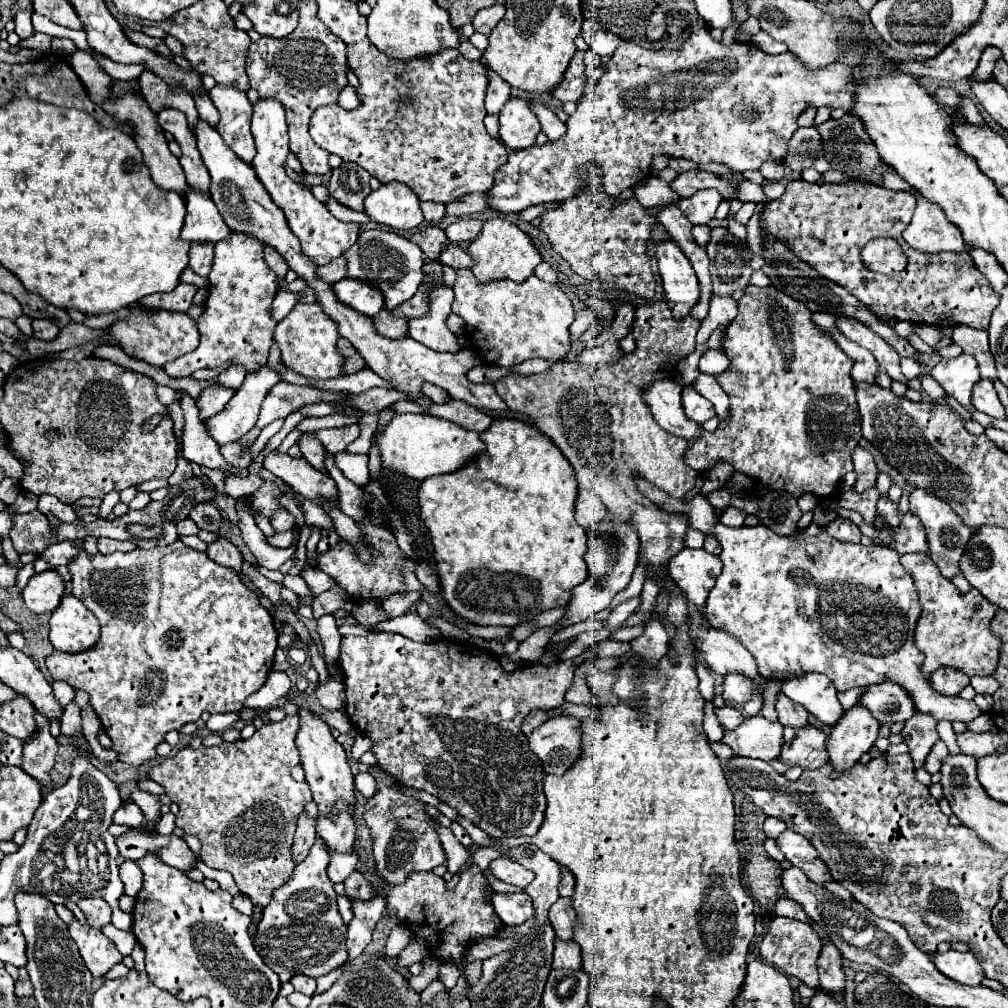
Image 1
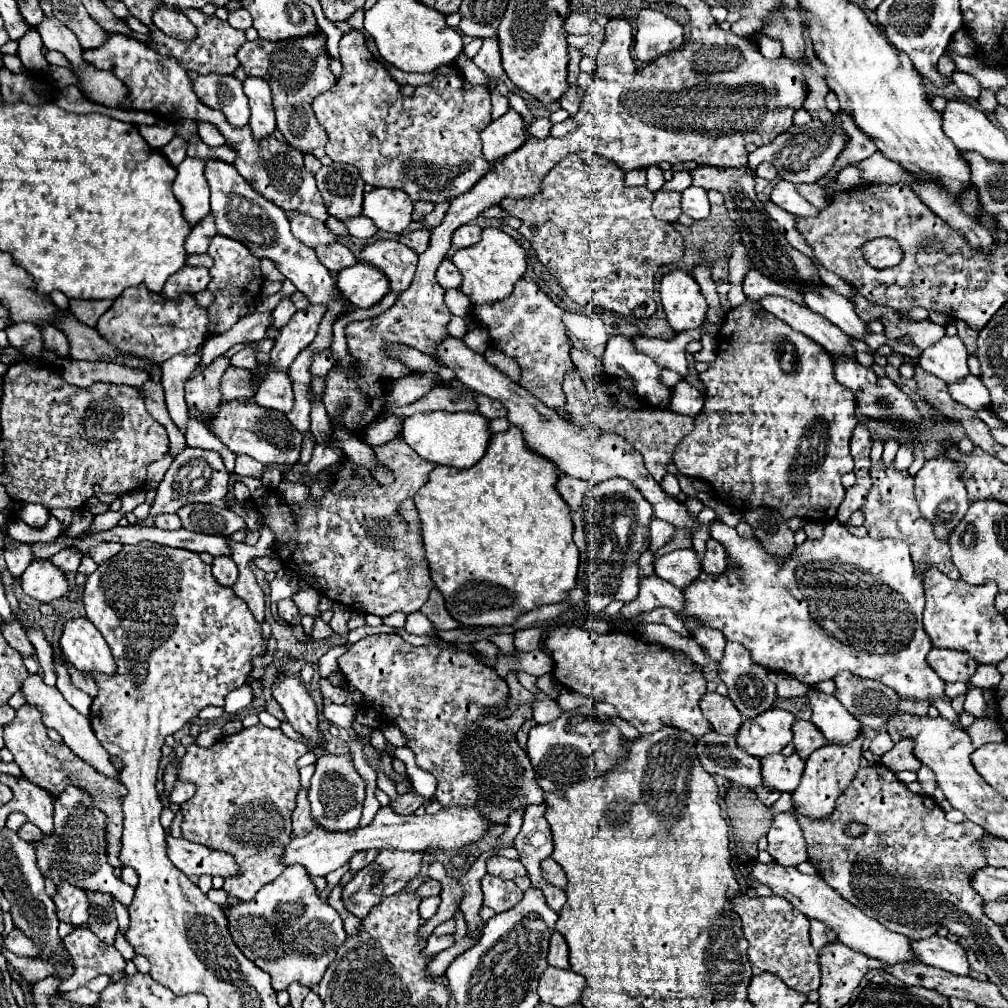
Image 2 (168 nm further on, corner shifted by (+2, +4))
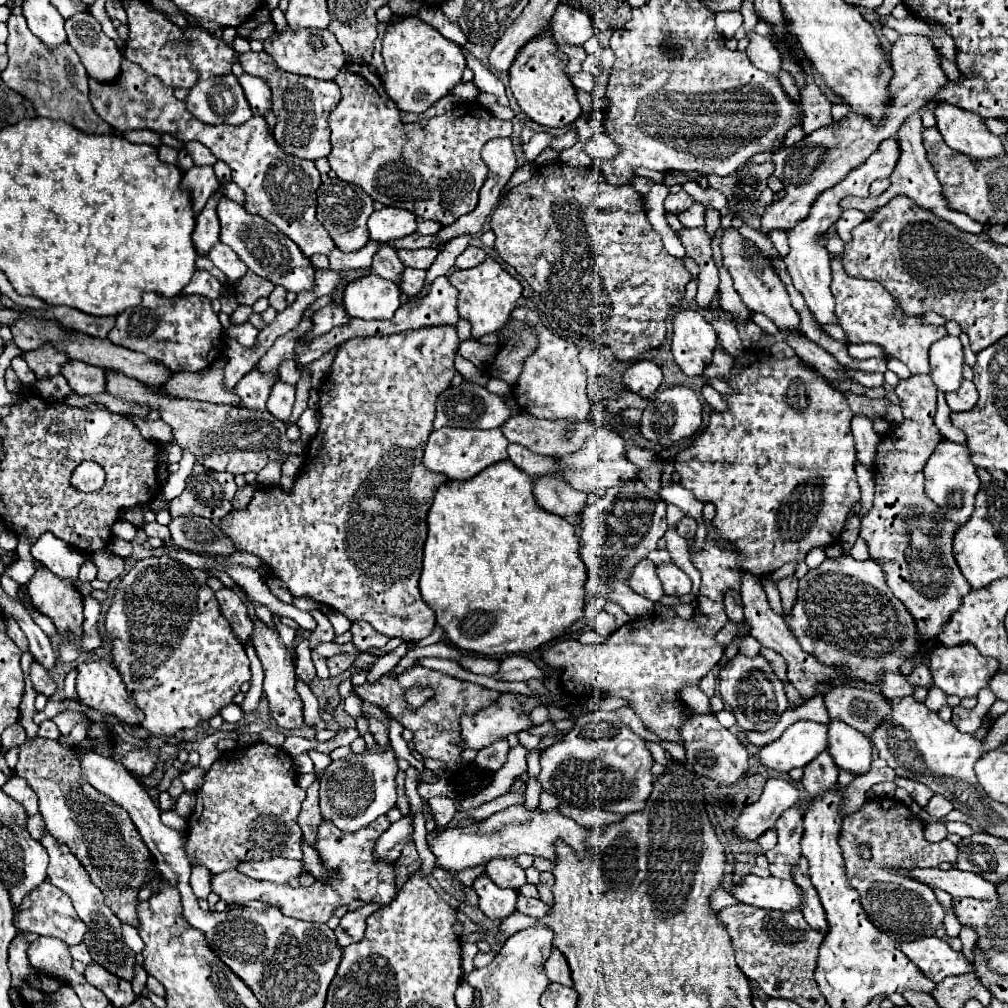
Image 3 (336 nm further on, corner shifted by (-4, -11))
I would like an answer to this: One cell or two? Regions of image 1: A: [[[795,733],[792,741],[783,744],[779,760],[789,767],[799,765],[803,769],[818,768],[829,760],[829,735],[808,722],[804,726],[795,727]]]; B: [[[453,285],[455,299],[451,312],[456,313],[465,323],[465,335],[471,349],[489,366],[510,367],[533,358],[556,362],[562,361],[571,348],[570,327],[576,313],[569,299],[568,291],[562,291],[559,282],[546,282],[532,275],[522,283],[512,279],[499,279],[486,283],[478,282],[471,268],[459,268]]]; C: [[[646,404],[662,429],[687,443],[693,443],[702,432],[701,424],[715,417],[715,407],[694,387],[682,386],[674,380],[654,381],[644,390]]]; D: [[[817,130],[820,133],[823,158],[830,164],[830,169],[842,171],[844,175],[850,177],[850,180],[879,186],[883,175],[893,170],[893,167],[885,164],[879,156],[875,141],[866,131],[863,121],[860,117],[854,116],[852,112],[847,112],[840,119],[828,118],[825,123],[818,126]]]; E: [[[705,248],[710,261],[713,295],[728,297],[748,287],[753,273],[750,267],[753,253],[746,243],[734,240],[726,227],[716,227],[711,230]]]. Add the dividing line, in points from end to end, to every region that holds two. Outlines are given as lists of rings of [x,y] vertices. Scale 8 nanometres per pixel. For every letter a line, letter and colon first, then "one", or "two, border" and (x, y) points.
A: one
B: one
C: two, border (683, 386), (680, 396), (683, 411), (691, 420), (695, 420), (700, 424)
D: one
E: one

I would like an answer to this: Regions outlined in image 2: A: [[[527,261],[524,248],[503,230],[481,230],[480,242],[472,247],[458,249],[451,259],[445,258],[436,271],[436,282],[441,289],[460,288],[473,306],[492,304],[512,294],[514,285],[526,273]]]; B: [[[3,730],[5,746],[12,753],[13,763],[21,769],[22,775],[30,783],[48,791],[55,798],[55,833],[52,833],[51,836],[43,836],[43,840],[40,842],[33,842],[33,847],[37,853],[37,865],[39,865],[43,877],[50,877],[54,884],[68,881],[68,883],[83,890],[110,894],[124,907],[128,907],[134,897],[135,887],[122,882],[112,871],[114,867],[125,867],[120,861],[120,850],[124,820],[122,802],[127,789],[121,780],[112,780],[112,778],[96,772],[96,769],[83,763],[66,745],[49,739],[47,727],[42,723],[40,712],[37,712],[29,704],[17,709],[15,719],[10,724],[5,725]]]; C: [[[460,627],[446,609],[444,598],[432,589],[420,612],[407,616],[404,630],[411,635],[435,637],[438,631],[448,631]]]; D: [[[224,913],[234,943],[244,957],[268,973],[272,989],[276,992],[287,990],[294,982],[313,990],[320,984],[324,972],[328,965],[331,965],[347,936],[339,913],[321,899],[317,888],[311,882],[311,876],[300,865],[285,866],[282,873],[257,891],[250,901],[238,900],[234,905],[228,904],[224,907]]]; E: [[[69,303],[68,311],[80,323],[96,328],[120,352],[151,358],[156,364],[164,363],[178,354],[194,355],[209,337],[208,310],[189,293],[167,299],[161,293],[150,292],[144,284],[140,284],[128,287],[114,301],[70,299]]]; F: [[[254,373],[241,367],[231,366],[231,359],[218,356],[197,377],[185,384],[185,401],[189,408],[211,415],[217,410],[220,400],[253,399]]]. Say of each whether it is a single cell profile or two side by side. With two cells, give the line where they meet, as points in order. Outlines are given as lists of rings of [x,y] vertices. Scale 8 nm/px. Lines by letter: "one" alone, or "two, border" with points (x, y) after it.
A: two, border (450, 259), (462, 278), (459, 284), (460, 287)
B: two, border (55, 798), (69, 785), (78, 787), (87, 794), (105, 817), (105, 855), (112, 868)
C: two, border (420, 612), (429, 621), (436, 630)
D: one
E: two, border (113, 301), (96, 321), (96, 327)
F: two, border (230, 365), (220, 380), (222, 399)

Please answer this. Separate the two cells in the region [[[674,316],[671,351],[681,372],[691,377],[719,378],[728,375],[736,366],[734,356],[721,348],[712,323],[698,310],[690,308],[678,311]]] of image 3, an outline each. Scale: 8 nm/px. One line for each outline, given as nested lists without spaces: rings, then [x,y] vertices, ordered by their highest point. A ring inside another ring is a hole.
[[[678,308],[675,315],[671,342],[674,361],[686,375],[702,377],[718,344],[714,327],[698,310]]]
[[[717,344],[717,348],[712,353],[712,361],[706,366],[707,368],[703,370],[703,376],[706,378],[719,378],[728,375],[733,368],[736,366],[734,356],[730,355],[728,352],[721,348],[721,345]]]

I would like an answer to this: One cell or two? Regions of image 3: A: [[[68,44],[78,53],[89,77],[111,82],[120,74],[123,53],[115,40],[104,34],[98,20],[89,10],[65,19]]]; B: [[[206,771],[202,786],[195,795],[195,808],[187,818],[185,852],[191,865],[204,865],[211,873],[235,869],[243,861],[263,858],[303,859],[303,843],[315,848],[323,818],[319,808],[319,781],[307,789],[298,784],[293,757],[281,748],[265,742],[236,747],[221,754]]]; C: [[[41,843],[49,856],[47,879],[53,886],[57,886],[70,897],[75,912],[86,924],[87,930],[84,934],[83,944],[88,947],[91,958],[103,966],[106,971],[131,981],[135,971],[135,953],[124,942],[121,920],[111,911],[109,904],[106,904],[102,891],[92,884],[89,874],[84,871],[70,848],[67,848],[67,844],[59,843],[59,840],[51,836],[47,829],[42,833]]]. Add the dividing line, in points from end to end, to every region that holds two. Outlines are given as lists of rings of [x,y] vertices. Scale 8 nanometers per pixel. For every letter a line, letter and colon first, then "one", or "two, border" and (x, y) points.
A: one
B: two, border (305, 789), (305, 795), (301, 801), (296, 819), (300, 828), (302, 843)
C: one

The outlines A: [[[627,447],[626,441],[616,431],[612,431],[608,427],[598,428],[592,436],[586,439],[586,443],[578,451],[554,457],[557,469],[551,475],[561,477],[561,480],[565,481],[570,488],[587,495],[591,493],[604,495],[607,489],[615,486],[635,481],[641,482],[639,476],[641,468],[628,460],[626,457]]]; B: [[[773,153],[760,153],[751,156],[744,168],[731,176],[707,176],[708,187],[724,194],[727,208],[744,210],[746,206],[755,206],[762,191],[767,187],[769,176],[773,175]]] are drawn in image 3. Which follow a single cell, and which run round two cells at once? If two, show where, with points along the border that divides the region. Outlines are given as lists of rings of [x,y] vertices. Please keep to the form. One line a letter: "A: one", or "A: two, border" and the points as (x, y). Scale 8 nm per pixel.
A: one
B: one

